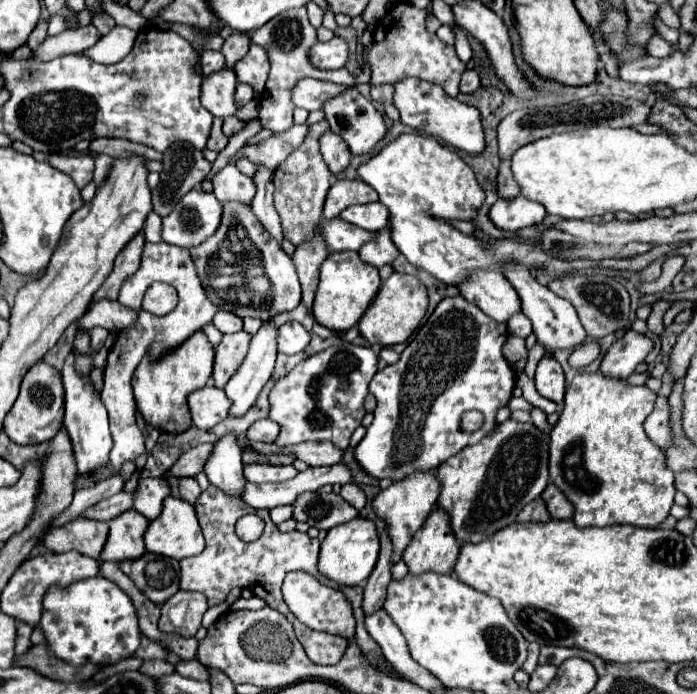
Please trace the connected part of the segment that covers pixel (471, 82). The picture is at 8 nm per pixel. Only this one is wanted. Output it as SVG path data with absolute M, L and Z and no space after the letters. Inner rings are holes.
M466 70L464 74L462 74L462 80L460 80L460 92L462 94L472 94L474 90L478 90L480 88L480 78L478 78L478 74L474 72L474 70Z

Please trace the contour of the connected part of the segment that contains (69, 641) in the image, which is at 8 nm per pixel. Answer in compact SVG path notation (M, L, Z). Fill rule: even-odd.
M100 576L80 580L68 588L56 588L56 586L50 588L48 594L44 596L44 616L40 620L40 628L44 630L44 636L52 654L74 666L80 666L86 662L114 664L132 656L134 650L140 646L140 628L138 628L138 618L136 618L132 600L112 580L100 578Z

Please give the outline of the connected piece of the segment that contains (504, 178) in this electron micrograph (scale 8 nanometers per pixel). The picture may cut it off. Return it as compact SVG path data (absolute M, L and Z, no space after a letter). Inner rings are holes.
M510 160L500 164L500 172L498 172L498 194L500 194L500 198L516 198L520 194L520 186L516 186L516 180L512 178Z

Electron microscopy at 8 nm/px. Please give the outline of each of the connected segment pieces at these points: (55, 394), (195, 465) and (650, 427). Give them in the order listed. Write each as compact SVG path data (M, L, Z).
M40 360L28 370L28 374L22 380L20 394L4 418L4 432L16 444L38 446L50 440L52 434L56 434L56 430L62 428L62 418L64 418L64 388L60 372L54 366Z
M198 444L196 448L184 452L180 460L168 470L166 476L196 476L204 470L204 462L208 462L208 454L212 452L212 444Z
M664 396L656 398L656 406L652 410L652 414L646 418L644 422L644 430L648 434L648 438L658 444L660 448L670 446L672 442L672 430L670 430L670 408L668 408L668 400Z

